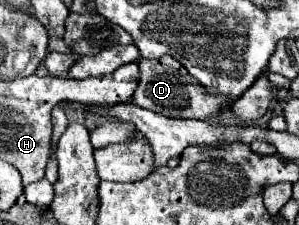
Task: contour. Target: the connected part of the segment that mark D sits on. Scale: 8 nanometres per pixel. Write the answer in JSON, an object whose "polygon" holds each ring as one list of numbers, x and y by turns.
{"polygon":[[163,55,159,59,139,59,139,69,141,81,137,91,133,93,133,103,141,105,143,109,181,119,205,119,229,109,225,97,207,93,207,89,201,87,199,81,193,75,189,75,187,69,169,55]]}

